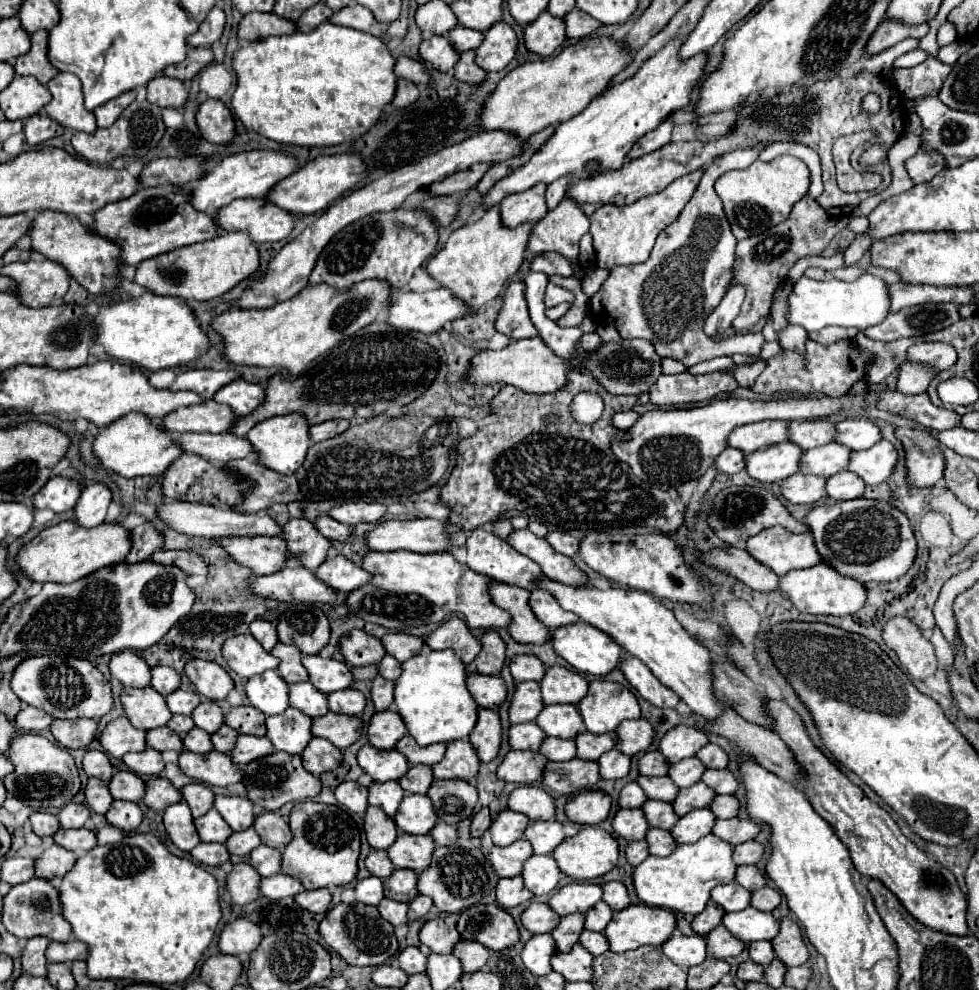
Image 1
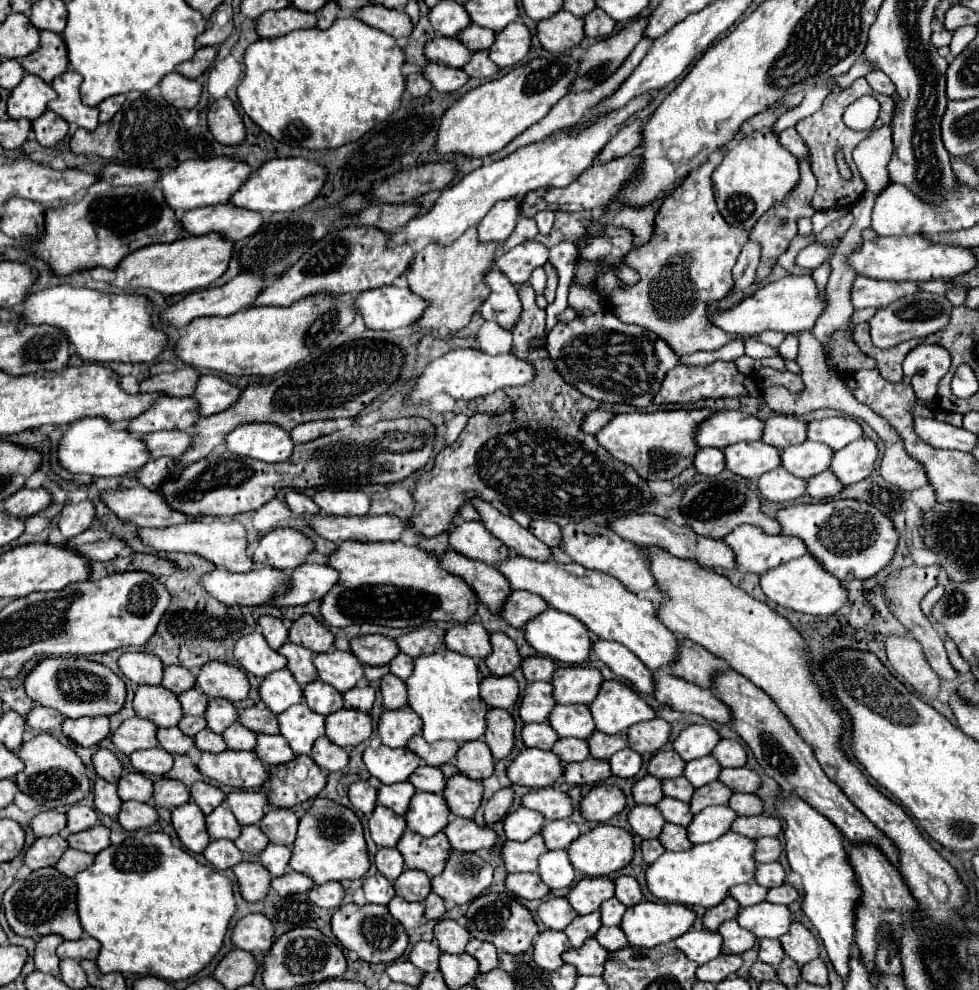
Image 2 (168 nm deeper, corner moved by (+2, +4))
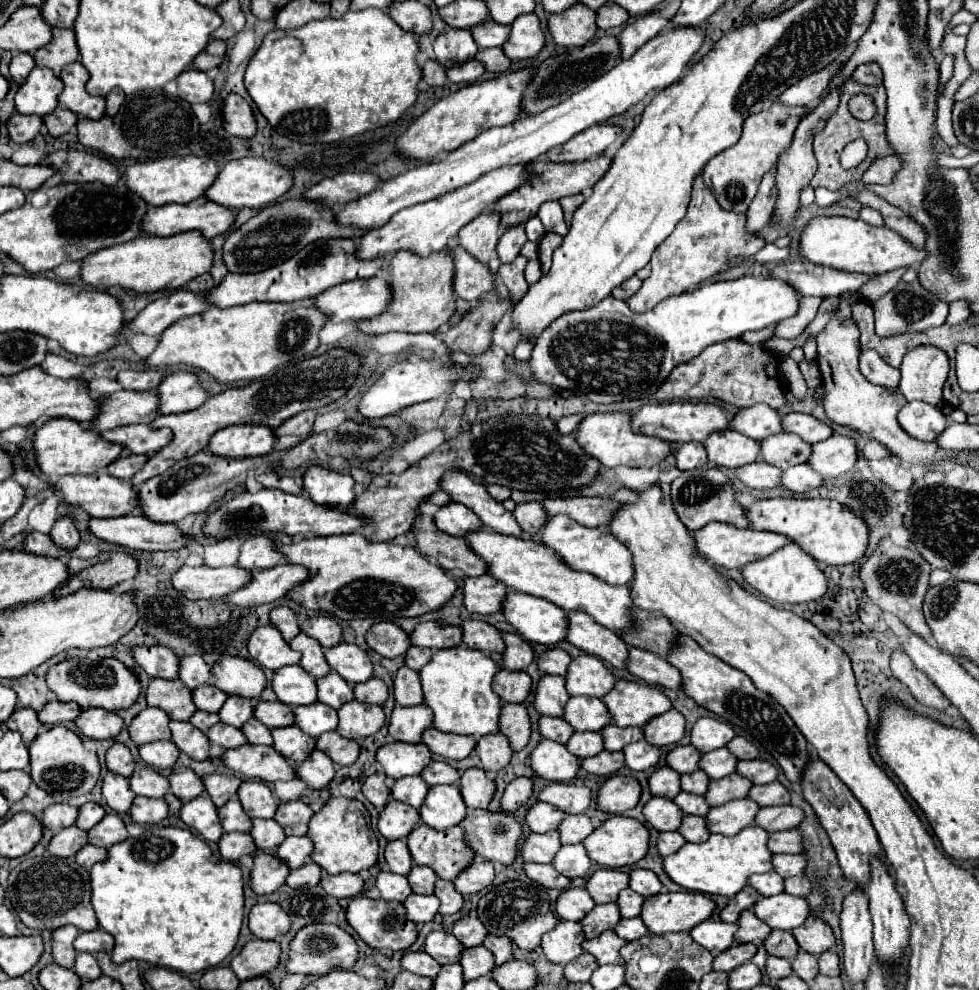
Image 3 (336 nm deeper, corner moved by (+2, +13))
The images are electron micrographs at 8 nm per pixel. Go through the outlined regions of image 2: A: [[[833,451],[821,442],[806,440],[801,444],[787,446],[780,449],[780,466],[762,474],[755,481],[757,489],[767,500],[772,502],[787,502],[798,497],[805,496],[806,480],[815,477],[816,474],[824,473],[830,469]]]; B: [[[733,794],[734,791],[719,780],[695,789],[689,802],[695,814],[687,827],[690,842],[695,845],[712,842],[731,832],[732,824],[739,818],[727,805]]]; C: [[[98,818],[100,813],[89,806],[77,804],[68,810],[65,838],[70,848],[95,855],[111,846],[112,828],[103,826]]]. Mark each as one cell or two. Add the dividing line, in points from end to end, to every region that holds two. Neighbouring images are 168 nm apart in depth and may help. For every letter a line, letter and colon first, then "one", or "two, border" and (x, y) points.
A: two, border (780, 466), (789, 473), (802, 477), (805, 480)
B: two, border (726, 805), (710, 805), (695, 815)
C: two, border (101, 823), (88, 829), (66, 834)

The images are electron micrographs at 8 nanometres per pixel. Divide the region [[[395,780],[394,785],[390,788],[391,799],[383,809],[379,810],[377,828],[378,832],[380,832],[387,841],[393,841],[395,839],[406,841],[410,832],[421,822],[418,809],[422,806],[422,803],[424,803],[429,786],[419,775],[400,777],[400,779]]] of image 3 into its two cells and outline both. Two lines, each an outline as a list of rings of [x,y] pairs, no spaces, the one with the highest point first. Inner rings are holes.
[[[416,775],[400,777],[400,779],[395,780],[394,785],[390,788],[391,798],[419,809],[429,790],[424,779]]]
[[[391,798],[383,809],[379,810],[377,828],[387,841],[406,841],[410,832],[420,822],[418,809]]]

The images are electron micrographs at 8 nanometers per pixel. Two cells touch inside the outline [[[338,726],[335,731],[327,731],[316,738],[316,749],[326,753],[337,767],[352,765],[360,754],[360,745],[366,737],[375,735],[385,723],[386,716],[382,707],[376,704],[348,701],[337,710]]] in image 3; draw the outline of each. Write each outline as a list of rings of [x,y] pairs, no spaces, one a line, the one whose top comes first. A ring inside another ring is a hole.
[[[348,701],[337,710],[336,732],[346,739],[361,743],[366,737],[375,735],[385,723],[382,707],[376,704]]]
[[[327,731],[316,738],[316,749],[326,753],[337,767],[352,765],[360,754],[357,741],[346,739],[336,731]]]

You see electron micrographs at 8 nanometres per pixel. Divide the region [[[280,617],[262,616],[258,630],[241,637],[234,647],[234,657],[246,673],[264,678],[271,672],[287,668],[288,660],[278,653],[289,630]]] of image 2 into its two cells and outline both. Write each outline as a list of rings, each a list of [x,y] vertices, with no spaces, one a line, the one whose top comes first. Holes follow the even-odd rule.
[[[263,615],[259,619],[258,630],[264,635],[268,645],[270,645],[273,650],[278,651],[278,649],[288,641],[289,630],[282,623],[282,619],[280,617],[274,617],[274,615]]]
[[[260,630],[241,637],[234,647],[234,657],[246,673],[264,678],[271,672],[287,668],[288,660],[273,650]]]

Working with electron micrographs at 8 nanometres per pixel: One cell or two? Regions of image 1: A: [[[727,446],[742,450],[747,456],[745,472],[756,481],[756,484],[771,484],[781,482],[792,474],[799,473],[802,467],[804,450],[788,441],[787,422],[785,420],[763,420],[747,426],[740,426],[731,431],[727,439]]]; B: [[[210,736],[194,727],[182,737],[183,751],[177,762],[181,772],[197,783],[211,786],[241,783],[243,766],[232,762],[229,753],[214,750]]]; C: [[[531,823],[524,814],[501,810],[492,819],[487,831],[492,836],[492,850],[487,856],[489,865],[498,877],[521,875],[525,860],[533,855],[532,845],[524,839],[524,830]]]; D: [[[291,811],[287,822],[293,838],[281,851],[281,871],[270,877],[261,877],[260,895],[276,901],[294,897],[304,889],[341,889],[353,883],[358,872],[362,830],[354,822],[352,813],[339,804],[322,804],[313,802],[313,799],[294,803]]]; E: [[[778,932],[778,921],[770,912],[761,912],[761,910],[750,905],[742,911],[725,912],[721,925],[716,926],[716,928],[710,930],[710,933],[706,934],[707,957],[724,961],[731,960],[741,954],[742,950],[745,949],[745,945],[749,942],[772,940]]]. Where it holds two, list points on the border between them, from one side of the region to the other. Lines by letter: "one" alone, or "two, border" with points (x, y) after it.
A: two, border (787, 441), (779, 441), (759, 447), (747, 454)
B: two, border (183, 749), (198, 753), (208, 752), (213, 749)
C: two, border (523, 837), (507, 845), (494, 845)
D: two, border (280, 871), (296, 878), (305, 888)
E: two, border (721, 925), (733, 935), (745, 944)

